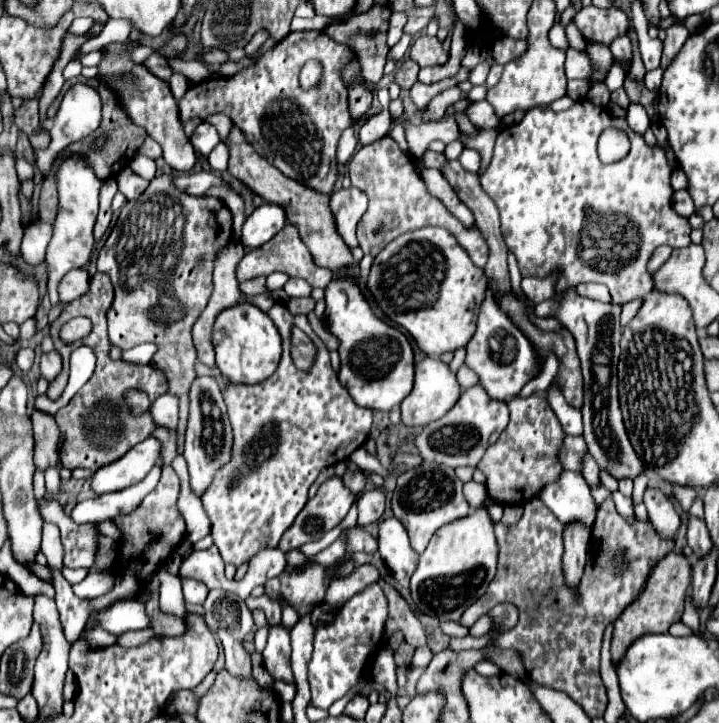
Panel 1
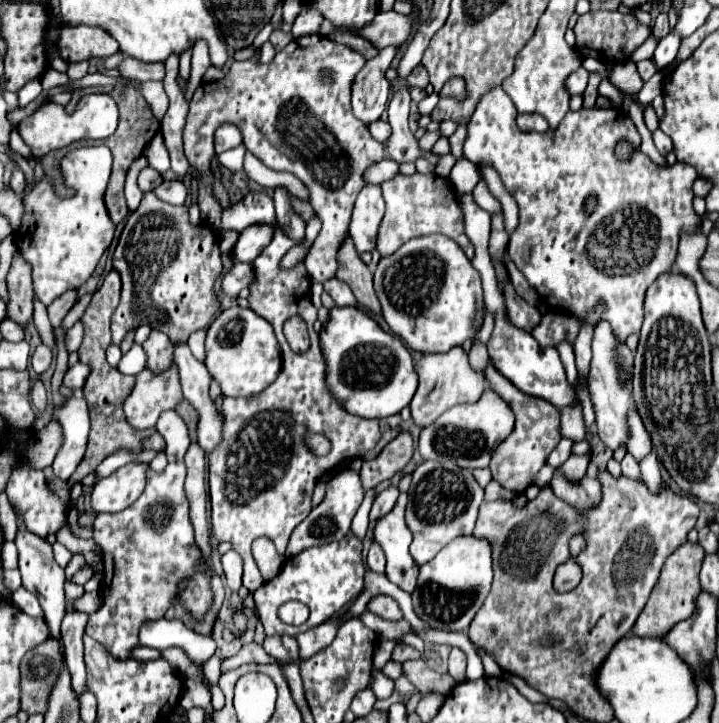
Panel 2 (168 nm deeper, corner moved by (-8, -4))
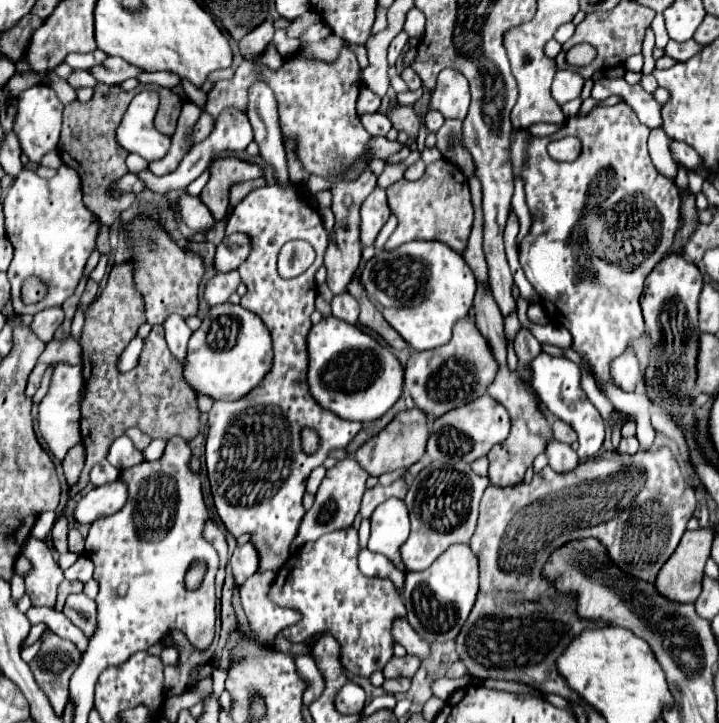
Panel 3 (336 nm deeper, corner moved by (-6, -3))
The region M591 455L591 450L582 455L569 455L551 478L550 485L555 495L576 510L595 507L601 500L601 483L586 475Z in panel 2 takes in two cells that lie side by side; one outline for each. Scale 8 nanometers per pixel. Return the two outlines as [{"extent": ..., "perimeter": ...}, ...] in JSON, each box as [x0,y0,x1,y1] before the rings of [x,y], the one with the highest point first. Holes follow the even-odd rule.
[{"extent":[562,451,592,482],"perimeter":[[[592,451],[582,455],[569,455],[569,459],[562,464],[562,471],[572,480],[572,482],[581,479],[582,475],[586,475],[587,466],[590,463]]]},{"extent":[551,469,601,510],"perimeter":[[[556,469],[551,478],[551,489],[558,498],[576,507],[576,510],[586,510],[595,507],[601,500],[601,483],[597,478],[582,475],[576,482],[564,474],[562,469]]]}]

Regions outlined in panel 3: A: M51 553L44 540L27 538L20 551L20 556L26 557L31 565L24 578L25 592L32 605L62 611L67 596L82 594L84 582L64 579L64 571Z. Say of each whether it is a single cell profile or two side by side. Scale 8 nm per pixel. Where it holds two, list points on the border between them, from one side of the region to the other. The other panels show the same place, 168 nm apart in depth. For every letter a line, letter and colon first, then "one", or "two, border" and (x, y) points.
A: two, border (64, 579), (57, 587), (54, 607)

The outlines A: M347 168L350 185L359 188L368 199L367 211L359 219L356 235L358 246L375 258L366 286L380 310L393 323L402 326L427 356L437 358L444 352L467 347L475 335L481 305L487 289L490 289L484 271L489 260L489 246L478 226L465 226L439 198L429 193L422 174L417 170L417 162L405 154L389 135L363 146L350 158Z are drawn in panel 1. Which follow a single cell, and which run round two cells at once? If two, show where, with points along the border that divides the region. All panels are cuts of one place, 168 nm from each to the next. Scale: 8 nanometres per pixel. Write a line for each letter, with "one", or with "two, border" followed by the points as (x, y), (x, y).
A: two, border (374, 257), (401, 233), (437, 226), (446, 229), (471, 261), (483, 268)

